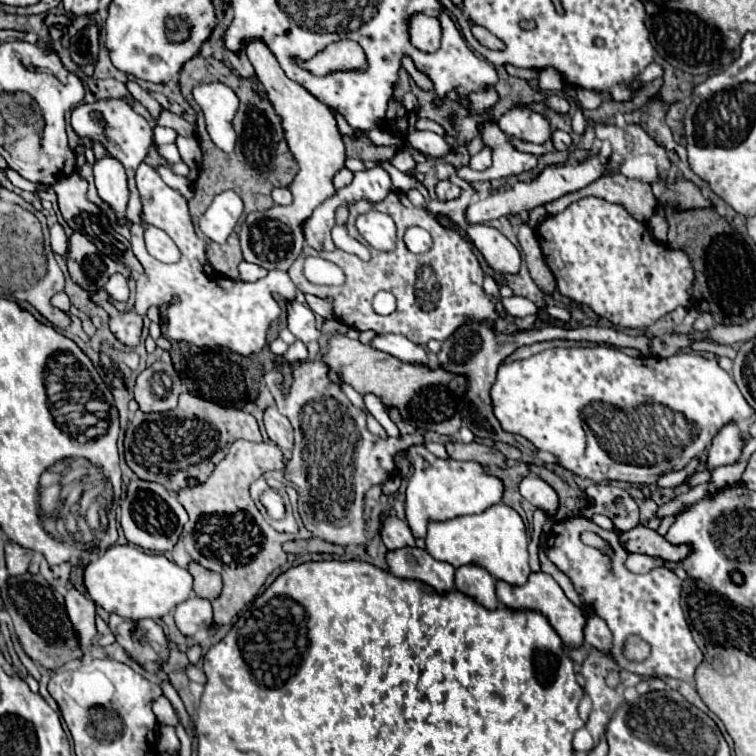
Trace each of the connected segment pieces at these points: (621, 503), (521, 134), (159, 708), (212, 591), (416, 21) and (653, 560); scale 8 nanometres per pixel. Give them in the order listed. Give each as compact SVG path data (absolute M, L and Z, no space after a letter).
M596 483L586 489L588 499L592 505L584 511L586 517L594 513L602 513L612 519L616 529L628 531L638 525L638 505L626 493L626 489L610 485L610 483Z
M512 107L508 113L502 115L502 119L498 121L498 127L508 137L516 137L536 145L546 143L552 133L548 121L540 113L534 113L526 107Z
M160 695L156 699L152 711L154 711L154 715L156 715L156 719L158 719L160 725L178 725L178 717L174 713L174 707L170 705L170 701L164 695Z
M190 563L188 571L194 577L194 591L196 591L198 597L214 601L220 595L222 577L218 573L212 573L212 571L204 569L200 563Z
M410 15L408 17L408 35L410 43L424 51L434 53L440 47L440 21L428 15Z
M630 555L626 561L626 569L632 573L646 573L654 567L662 567L666 561L660 557L646 557L646 555Z

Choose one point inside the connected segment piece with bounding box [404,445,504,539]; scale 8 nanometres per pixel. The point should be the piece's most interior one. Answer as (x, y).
(440, 489)

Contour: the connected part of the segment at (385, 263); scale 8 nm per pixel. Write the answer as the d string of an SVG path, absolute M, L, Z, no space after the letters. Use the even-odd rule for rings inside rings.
M392 191L382 203L368 205L368 203L358 201L356 205L350 207L350 217L348 217L346 229L350 231L350 235L354 239L362 241L366 247L370 247L370 245L360 237L358 229L354 227L354 221L358 215L366 213L368 209L378 209L380 213L388 213L396 221L396 225L398 225L398 247L396 247L396 251L382 253L382 251L372 249L372 259L362 261L356 255L348 255L340 249L326 253L326 251L315 251L306 245L302 255L288 269L290 279L294 281L294 285L302 293L310 293L310 295L316 295L320 299L332 297L334 299L332 301L334 317L340 319L348 327L354 327L358 331L372 329L378 335L398 333L398 335L404 335L406 339L410 339L412 343L418 343L418 345L426 345L430 339L436 339L442 343L458 327L466 325L468 321L478 321L478 323L488 325L490 329L496 329L496 323L502 315L496 311L496 305L484 293L484 287L482 287L484 271L480 267L480 261L478 261L478 255L474 253L472 243L466 237L462 237L460 233L456 233L452 229L446 229L444 225L440 225L440 221L432 213L428 213L426 209L414 207L410 201L406 201L404 195L400 197ZM412 225L418 225L432 235L434 245L428 253L414 255L406 249L402 237L404 237L404 231ZM306 257L322 257L322 259L336 263L346 275L344 285L326 287L326 285L308 283L302 275L302 267L304 267ZM378 291L390 291L398 299L398 309L388 317L382 317L382 315L374 313L374 309L372 309L372 297Z

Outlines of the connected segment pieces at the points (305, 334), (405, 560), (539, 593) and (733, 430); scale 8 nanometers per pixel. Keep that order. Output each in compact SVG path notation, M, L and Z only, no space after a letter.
M296 301L288 305L288 329L302 343L310 343L320 337L320 333L316 331L316 325L314 325L314 313L308 309L308 305L300 305Z
M404 547L402 551L388 551L390 573L400 579L416 579L430 585L444 595L454 589L454 567L436 561L428 551L418 547Z
M532 573L526 581L526 585L522 587L510 587L508 583L496 581L496 595L500 599L500 603L506 609L512 611L538 611L542 613L548 623L552 625L552 629L558 633L558 637L562 639L564 647L582 647L584 643L584 627L586 627L586 619L582 615L582 611L564 595L562 587L554 581L552 575L546 573Z
M728 423L714 437L714 443L712 443L712 447L708 451L708 459L706 459L706 469L714 471L716 467L732 465L740 457L742 447L744 447L742 431L738 429L736 423Z

